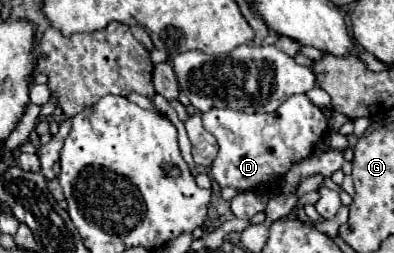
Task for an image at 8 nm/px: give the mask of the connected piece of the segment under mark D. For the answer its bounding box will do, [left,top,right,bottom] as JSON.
[202,94,326,194]

